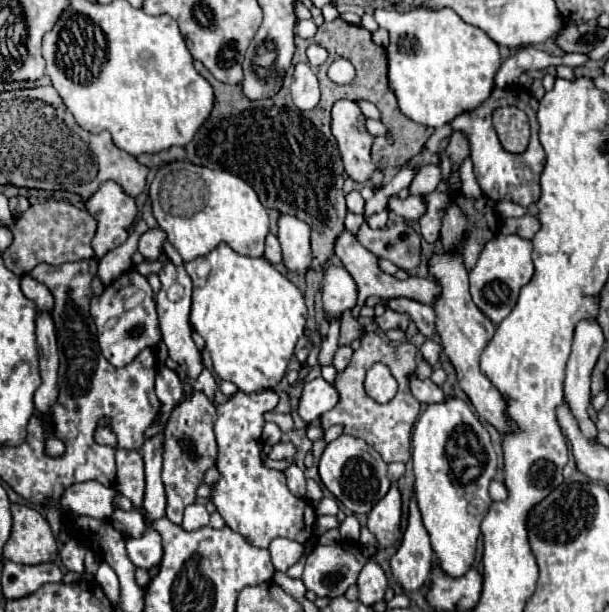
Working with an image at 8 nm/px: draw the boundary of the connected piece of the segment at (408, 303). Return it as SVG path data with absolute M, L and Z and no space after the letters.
M369 297L367 299L367 307L375 307L377 303L385 303L389 309L397 311L397 313L407 313L417 329L425 335L425 337L435 337L437 335L437 329L435 329L435 309L429 307L429 305L423 305L419 301L413 301L413 299L389 299L389 301L383 301L379 297Z

